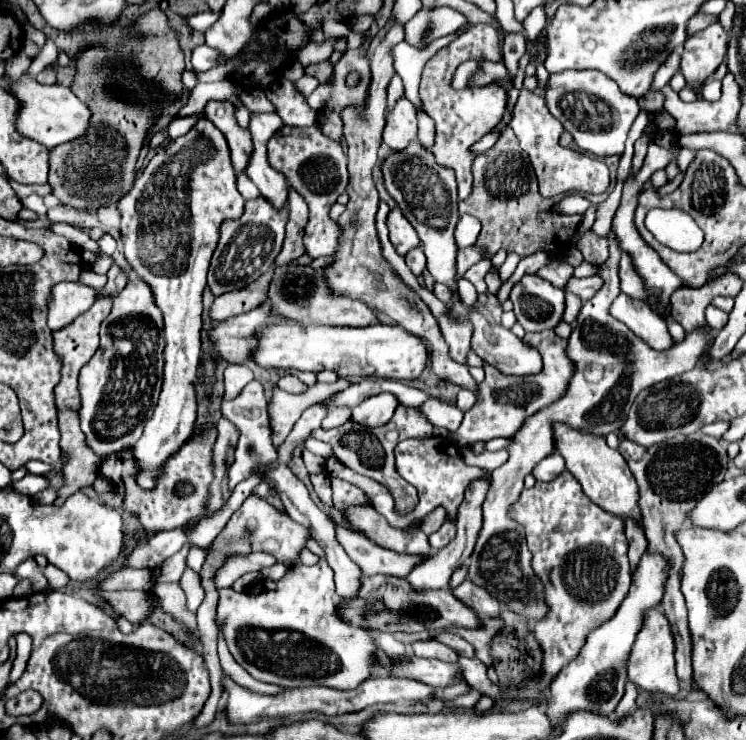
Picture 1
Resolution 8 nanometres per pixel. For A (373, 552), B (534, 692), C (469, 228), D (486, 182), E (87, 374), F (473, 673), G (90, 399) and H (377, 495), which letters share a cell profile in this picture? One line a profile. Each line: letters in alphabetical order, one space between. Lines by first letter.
A
B F
C
D
E G
H

